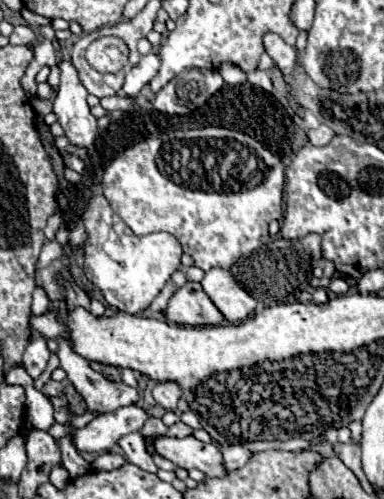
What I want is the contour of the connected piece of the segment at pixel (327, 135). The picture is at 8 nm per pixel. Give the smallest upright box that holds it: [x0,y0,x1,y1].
[307,124,335,146]

